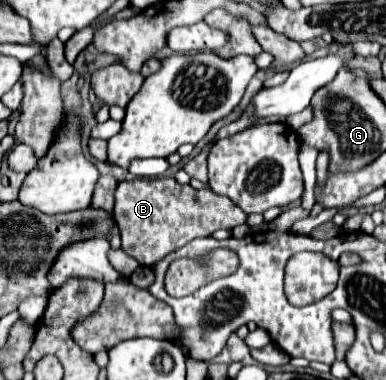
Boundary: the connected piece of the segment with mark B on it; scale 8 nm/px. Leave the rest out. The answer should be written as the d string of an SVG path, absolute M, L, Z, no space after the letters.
M136 178L132 182L124 180L116 188L116 204L114 204L114 218L122 234L122 250L136 258L142 266L154 266L160 262L166 254L182 248L186 242L200 238L200 236L212 236L212 232L220 228L232 230L238 224L246 222L246 214L228 198L214 194L210 188L194 190L192 186L182 186L174 178Z

